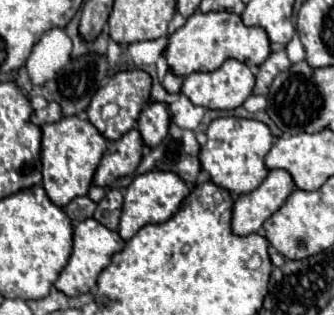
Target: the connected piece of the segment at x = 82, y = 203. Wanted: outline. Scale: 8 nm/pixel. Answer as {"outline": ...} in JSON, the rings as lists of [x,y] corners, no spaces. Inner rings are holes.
{"outline":[[[83,195],[83,197],[73,199],[73,201],[65,207],[65,213],[69,215],[71,223],[73,223],[73,225],[77,225],[79,221],[85,221],[85,219],[93,217],[95,207],[97,207],[97,205],[95,205],[87,195]]]}

